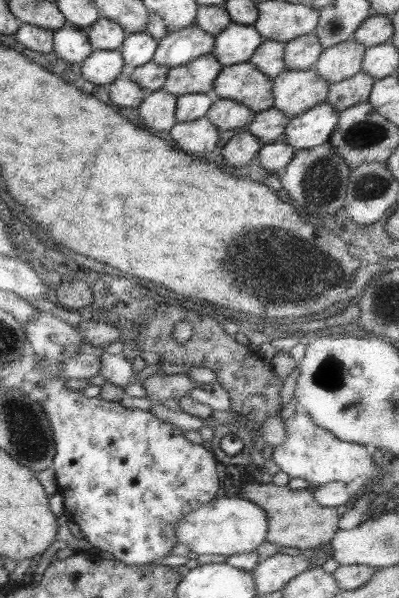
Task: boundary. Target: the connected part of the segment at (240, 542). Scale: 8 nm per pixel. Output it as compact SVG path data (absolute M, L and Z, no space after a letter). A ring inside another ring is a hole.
M217 498L192 510L176 522L175 539L190 552L199 555L215 554L225 558L256 551L265 540L267 519L255 503L243 498Z

